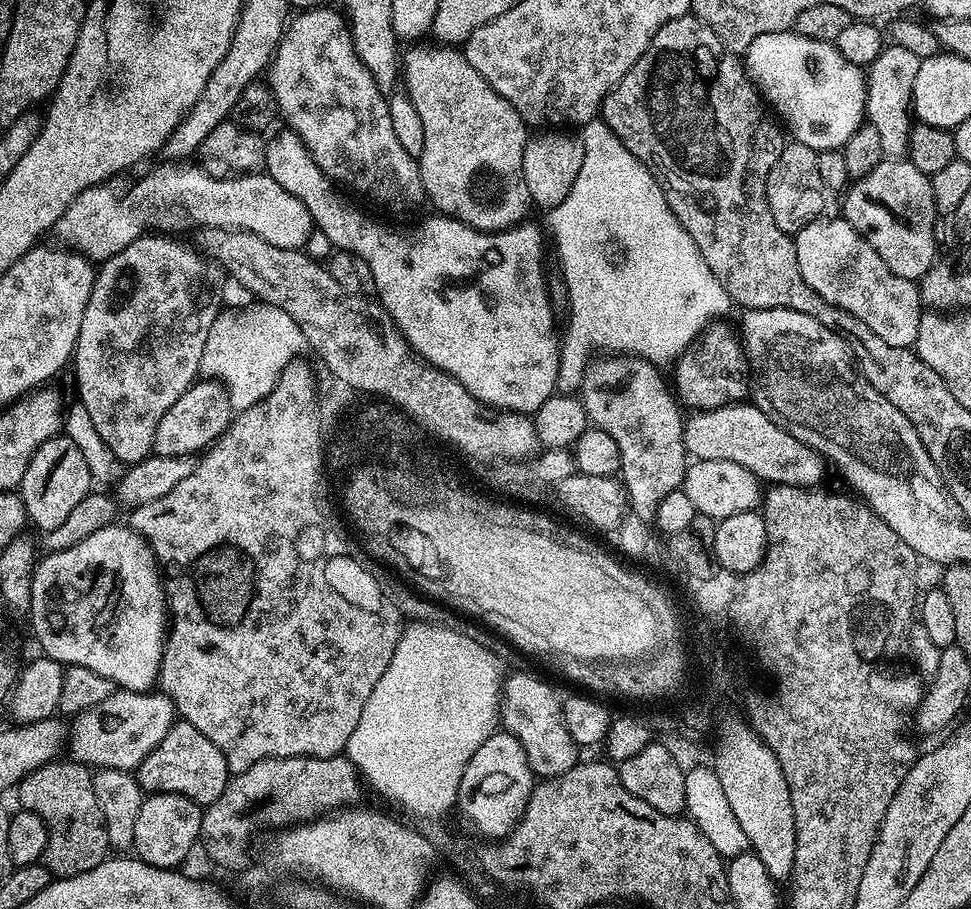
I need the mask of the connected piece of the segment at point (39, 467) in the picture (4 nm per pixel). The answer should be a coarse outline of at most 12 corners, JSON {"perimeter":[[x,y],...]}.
{"perimeter":[[68,436],[34,450],[18,491],[29,521],[59,526],[94,481]]}

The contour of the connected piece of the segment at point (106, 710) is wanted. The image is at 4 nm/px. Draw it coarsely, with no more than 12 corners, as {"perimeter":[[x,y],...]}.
{"perimeter":[[159,690],[75,717],[71,759],[132,772],[177,723]]}

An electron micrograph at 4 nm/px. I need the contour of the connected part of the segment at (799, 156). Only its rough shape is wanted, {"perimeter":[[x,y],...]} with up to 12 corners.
{"perimeter":[[785,143],[766,178],[778,230],[837,215],[816,149]]}

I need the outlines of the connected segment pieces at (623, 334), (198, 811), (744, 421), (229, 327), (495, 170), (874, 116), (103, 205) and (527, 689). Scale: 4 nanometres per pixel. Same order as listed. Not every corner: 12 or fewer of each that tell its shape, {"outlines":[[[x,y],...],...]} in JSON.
{"outlines":[[[603,119],[547,213],[557,389],[675,361],[730,301]],[[182,794],[145,795],[135,855],[179,869],[197,847],[201,805]],[[751,402],[691,413],[693,461],[769,485],[821,483],[826,461]],[[221,311],[199,375],[236,412],[265,400],[306,348],[290,314]],[[459,47],[403,49],[427,203],[527,217],[524,119]],[[892,42],[867,65],[864,115],[907,153],[920,57]],[[167,162],[87,188],[58,225],[93,262],[149,234],[226,228],[305,247],[266,174]],[[516,672],[498,720],[537,777],[566,774],[578,745],[561,697]]]}

